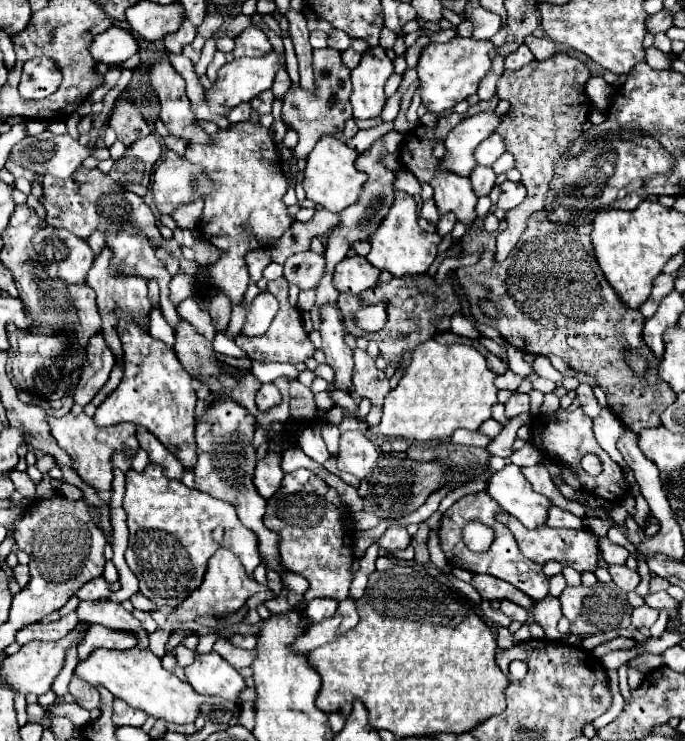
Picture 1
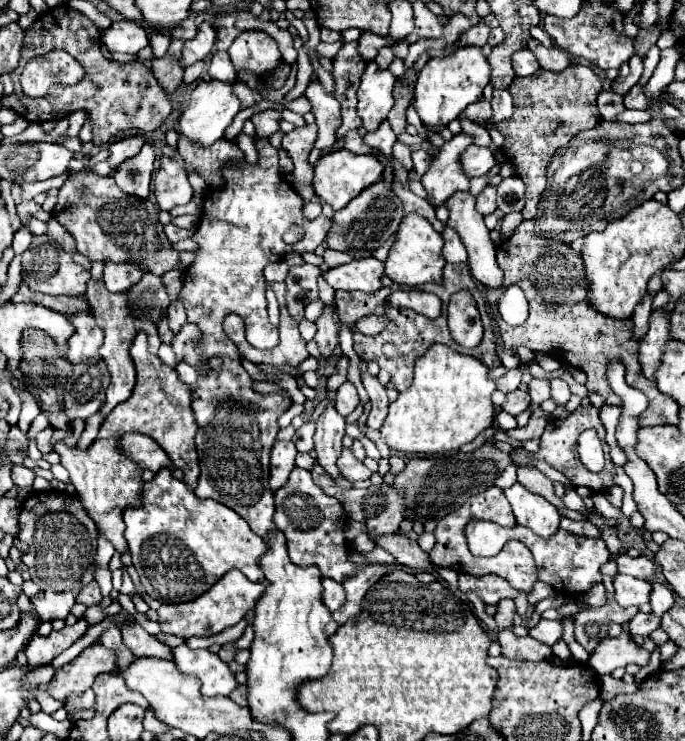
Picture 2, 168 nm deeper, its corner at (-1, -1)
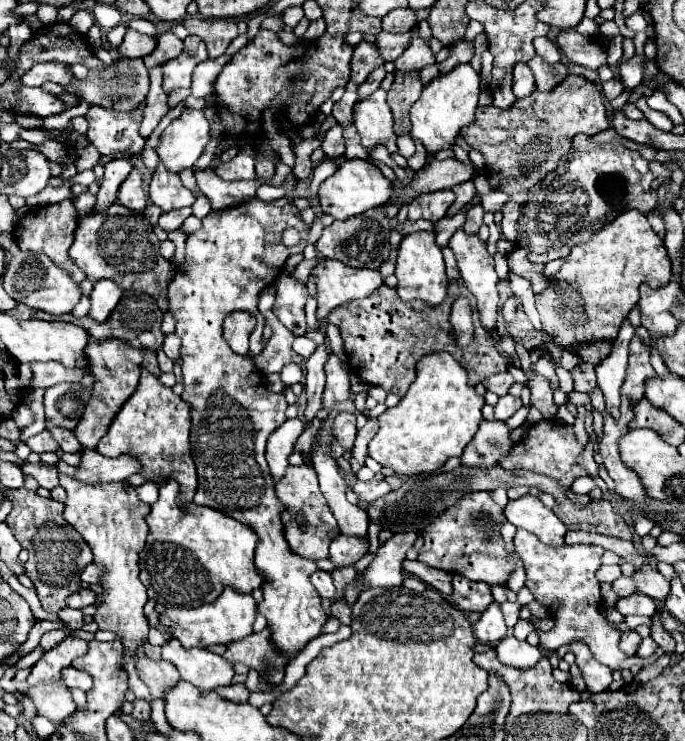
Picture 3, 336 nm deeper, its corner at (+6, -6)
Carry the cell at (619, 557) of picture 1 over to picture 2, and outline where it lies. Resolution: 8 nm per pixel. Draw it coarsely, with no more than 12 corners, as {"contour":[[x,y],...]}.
{"contour":[[619,554],[619,574],[655,580],[657,564],[647,556]]}

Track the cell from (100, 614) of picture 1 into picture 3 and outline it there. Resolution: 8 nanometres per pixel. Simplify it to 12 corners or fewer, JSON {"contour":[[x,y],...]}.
{"contour":[[148,657],[136,663],[152,697],[160,699],[178,679],[176,667]]}

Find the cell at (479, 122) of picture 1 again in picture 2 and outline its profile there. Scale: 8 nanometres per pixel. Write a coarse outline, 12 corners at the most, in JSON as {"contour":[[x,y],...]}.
{"contour":[[465,132],[445,142],[421,178],[429,204],[469,190],[459,154],[473,144]]}

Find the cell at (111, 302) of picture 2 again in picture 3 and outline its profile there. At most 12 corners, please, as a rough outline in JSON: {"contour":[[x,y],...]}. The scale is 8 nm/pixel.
{"contour":[[90,339],[92,401],[74,429],[94,449],[156,353]]}

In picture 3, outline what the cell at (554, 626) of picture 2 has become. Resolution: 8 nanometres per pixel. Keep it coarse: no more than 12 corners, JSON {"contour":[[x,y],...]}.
{"contour":[[524,529],[526,587],[550,607],[556,651],[584,641],[616,671],[628,655],[598,611],[598,545],[550,547]]}

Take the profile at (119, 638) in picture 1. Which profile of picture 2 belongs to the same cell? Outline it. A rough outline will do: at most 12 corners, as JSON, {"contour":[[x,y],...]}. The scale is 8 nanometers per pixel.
{"contour":[[93,644],[57,670],[47,694],[65,706],[115,670],[115,652]]}

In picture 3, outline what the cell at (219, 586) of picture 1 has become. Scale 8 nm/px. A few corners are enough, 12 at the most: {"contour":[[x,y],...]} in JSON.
{"contour":[[226,587],[212,603],[166,609],[160,623],[184,649],[252,633],[252,595]]}

